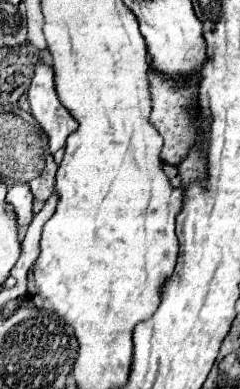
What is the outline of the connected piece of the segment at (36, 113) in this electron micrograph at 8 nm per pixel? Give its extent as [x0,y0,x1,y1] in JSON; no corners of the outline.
[29,61,77,153]

